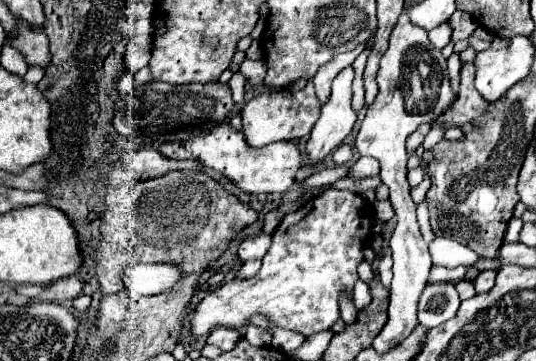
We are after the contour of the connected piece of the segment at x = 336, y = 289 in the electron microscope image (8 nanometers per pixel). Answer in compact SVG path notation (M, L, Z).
M327 190L313 200L309 200L301 210L287 214L279 228L271 236L271 246L263 256L261 270L247 280L231 280L219 288L207 292L207 296L195 306L191 318L191 336L205 338L215 328L233 328L239 330L249 324L251 316L263 314L277 328L293 330L303 336L311 336L323 330L329 330L339 320L339 296L345 292L353 296L353 286L359 280L357 266L365 262L363 250L371 236L375 224L375 212L369 202L359 194L349 190Z

